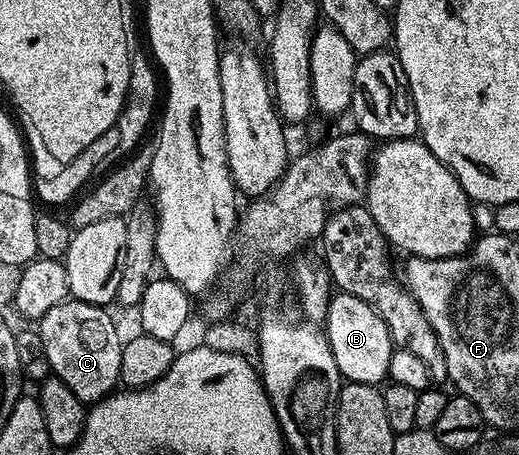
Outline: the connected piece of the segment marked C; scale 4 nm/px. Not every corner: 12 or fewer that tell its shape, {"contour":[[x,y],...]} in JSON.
{"contour":[[70,297],[36,323],[51,372],[87,405],[120,381],[106,307]]}

